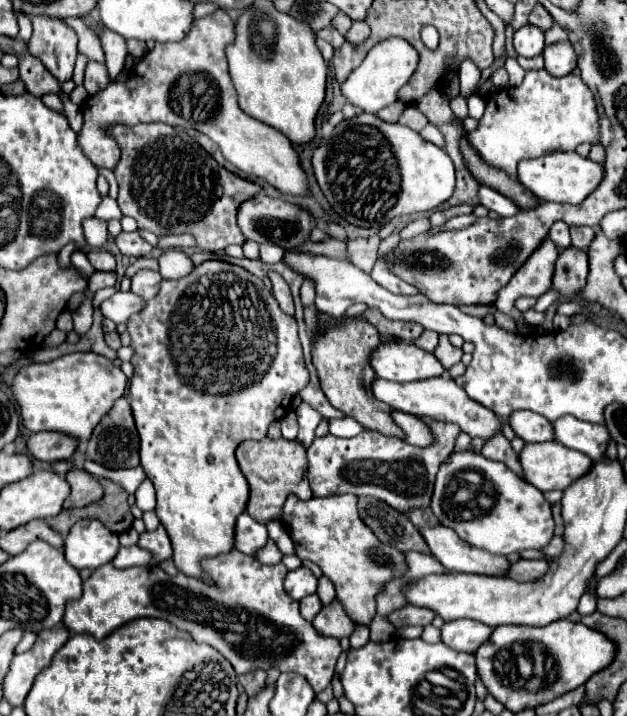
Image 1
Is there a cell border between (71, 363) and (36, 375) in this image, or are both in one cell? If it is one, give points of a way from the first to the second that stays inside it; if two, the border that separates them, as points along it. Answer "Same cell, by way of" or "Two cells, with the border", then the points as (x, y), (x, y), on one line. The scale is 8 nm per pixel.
Same cell, by way of (52, 366)

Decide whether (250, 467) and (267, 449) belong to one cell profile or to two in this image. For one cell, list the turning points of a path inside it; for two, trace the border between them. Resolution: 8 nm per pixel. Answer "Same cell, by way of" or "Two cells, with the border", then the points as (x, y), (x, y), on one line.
Same cell, by way of (261, 458)

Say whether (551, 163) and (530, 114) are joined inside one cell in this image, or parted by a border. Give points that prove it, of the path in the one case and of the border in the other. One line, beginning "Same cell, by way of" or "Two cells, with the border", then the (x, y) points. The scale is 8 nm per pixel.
Two cells, with the border (517, 179), (517, 165), (522, 160), (539, 158), (540, 156), (551, 154), (552, 152), (576, 151)

